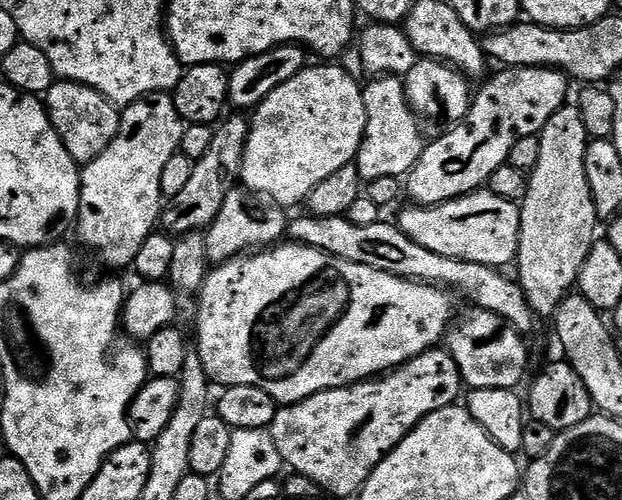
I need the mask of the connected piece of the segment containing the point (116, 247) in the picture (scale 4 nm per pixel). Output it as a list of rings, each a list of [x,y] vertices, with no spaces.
[[[155,92],[144,96],[123,109],[114,142],[110,142],[110,146],[106,146],[106,150],[102,150],[94,162],[83,165],[80,174],[80,213],[76,216],[74,232],[80,235],[81,242],[106,267],[127,269],[134,258],[138,258],[142,242],[157,231],[162,216],[162,201],[165,199],[162,194],[162,170],[170,158],[178,155],[185,127],[169,93]]]

